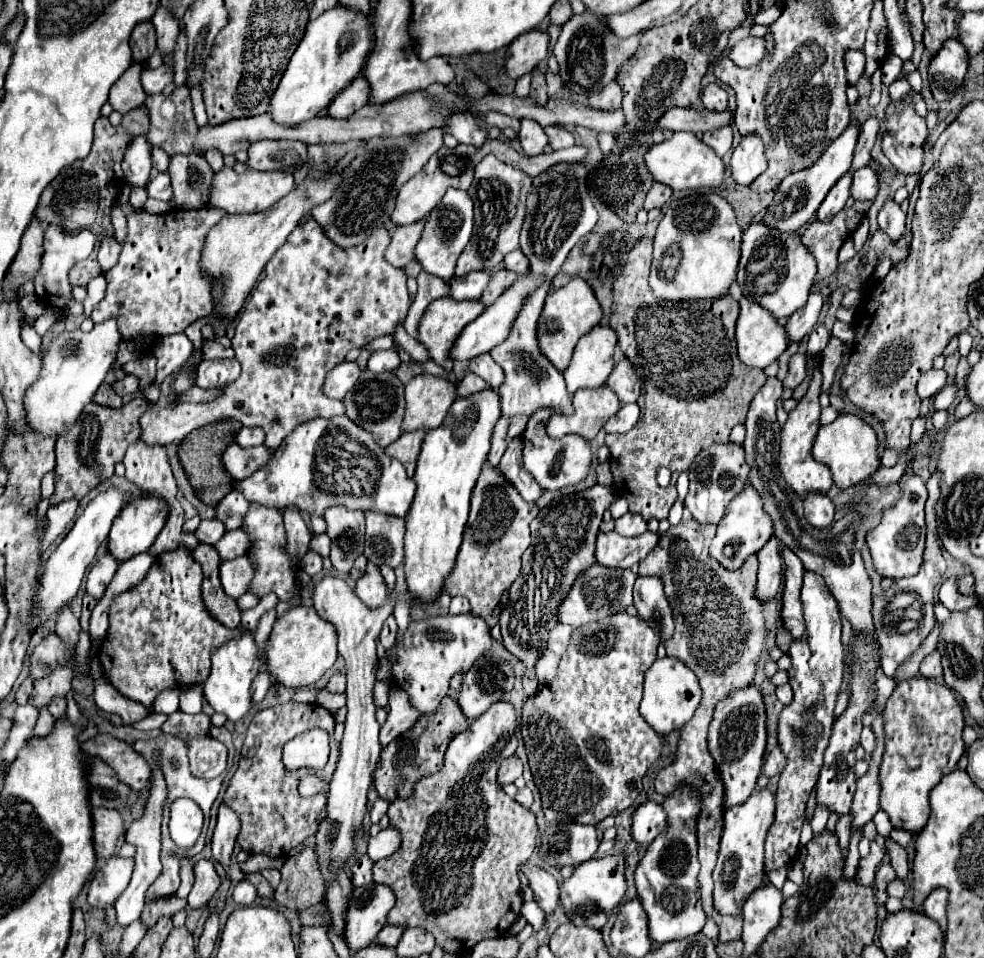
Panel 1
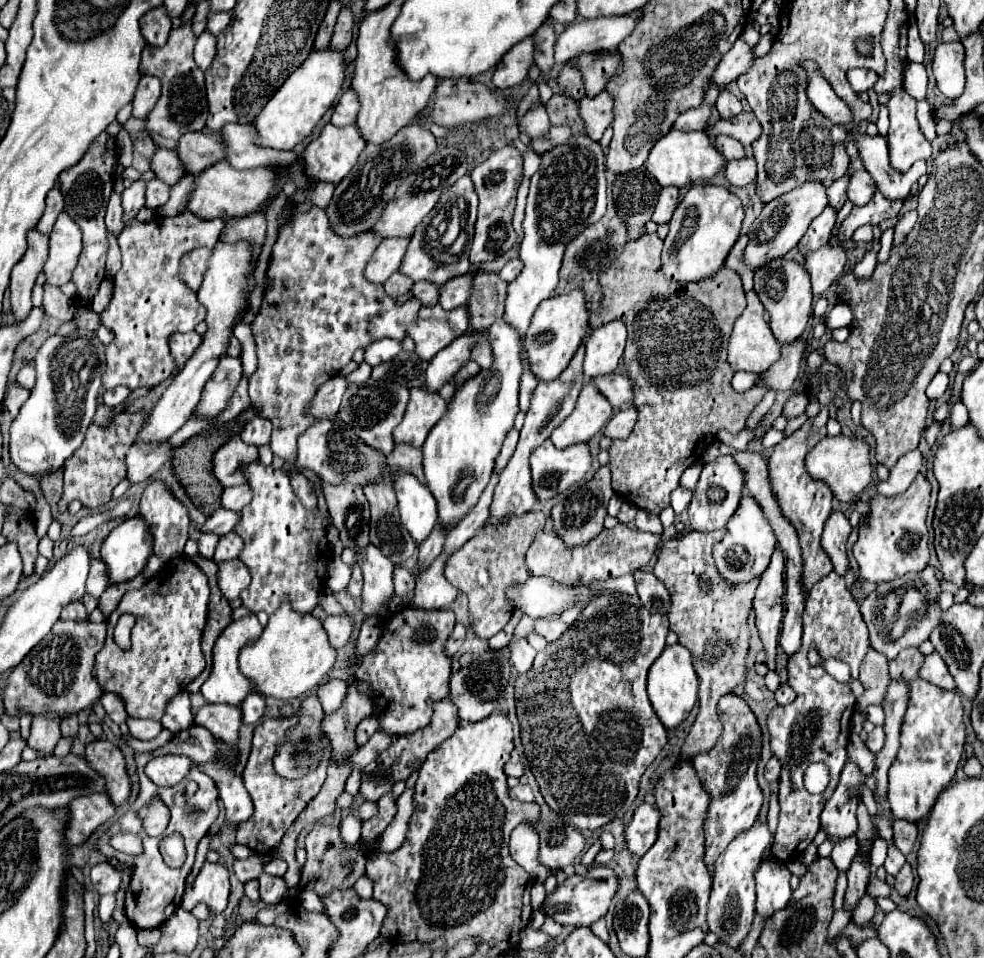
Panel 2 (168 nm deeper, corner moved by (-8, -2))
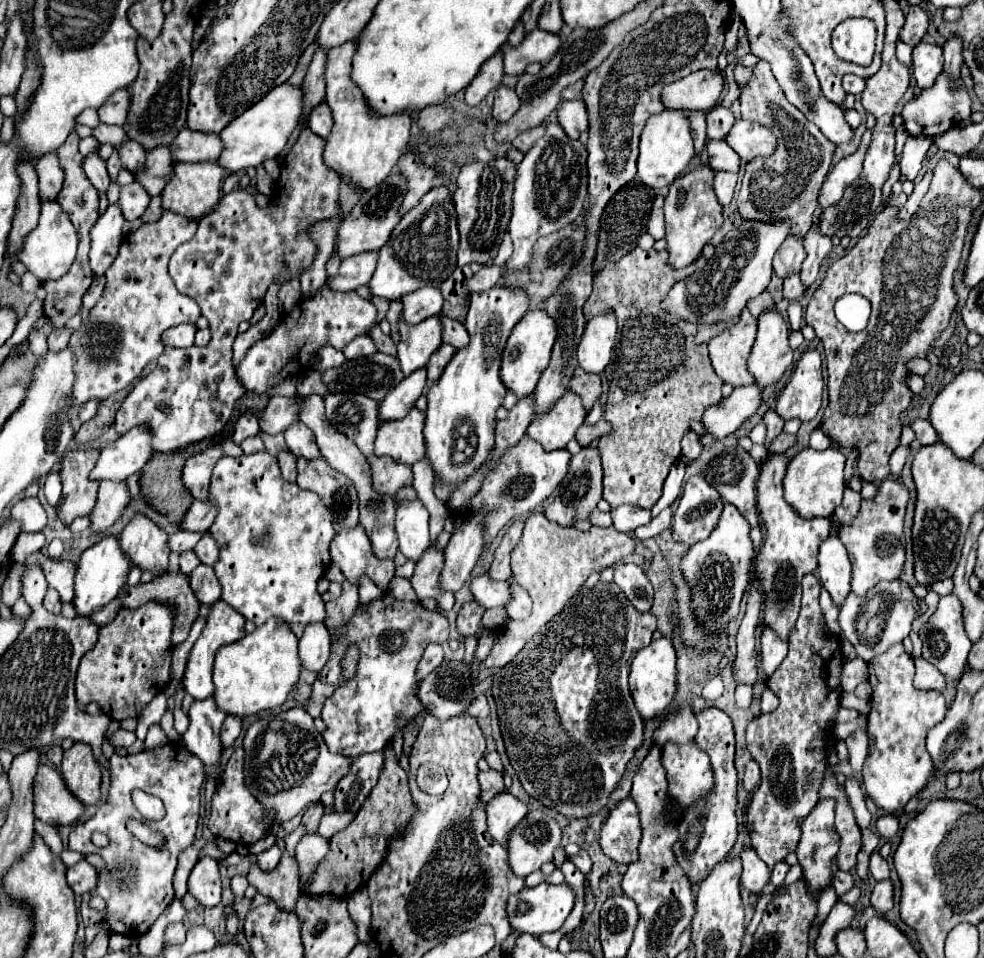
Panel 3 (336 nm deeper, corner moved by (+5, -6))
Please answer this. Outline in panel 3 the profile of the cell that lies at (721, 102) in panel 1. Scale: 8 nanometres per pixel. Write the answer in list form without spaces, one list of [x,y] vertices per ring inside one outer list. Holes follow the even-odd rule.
[[[723,105],[709,109],[707,111],[707,137],[709,139],[725,139],[733,121],[735,121],[735,117],[733,117],[731,109],[727,109]]]

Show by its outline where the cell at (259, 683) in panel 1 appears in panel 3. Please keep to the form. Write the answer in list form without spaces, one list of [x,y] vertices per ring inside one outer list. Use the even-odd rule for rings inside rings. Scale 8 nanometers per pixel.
[[[227,715],[223,727],[221,727],[221,743],[223,747],[233,745],[233,741],[239,737],[241,733],[241,719],[233,719],[233,715]]]

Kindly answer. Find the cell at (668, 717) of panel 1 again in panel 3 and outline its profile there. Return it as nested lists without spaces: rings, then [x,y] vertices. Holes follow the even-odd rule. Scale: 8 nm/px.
[[[661,637],[657,641],[651,641],[649,647],[641,649],[633,663],[631,663],[631,673],[629,673],[629,689],[635,699],[635,707],[641,713],[643,719],[653,719],[659,717],[675,699],[677,695],[677,669],[675,669],[675,647],[671,639]]]

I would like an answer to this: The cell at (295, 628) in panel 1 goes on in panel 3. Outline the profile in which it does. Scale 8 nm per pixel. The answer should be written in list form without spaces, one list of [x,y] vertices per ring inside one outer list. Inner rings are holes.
[[[269,619],[243,639],[225,645],[217,651],[213,683],[213,699],[219,709],[231,715],[257,715],[265,709],[273,709],[285,703],[287,695],[297,687],[301,675],[301,659],[297,653],[299,639],[291,631],[289,623],[281,619]]]

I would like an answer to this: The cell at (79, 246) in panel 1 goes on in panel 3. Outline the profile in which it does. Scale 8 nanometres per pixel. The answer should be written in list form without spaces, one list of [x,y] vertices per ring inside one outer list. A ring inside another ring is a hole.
[[[45,201],[41,203],[41,217],[39,225],[25,237],[23,251],[19,255],[19,261],[41,281],[55,281],[61,279],[71,263],[75,261],[75,251],[77,251],[77,229],[65,215],[65,211],[55,203],[55,201]]]

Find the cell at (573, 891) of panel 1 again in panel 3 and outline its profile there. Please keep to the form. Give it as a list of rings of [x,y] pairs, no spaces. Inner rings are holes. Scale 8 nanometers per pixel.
[[[541,883],[533,889],[525,887],[517,895],[511,895],[507,901],[507,913],[509,913],[511,927],[517,929],[519,933],[529,933],[533,937],[547,933],[547,931],[557,931],[573,907],[575,907],[575,891],[567,883],[561,883],[561,885]]]

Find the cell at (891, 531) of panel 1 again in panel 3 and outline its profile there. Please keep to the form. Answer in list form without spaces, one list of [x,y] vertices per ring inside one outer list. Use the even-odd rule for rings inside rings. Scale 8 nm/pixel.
[[[885,479],[879,485],[879,491],[873,499],[861,501],[859,515],[853,525],[839,529],[839,539],[849,551],[849,559],[853,565],[851,575],[851,591],[857,595],[865,595],[879,581],[893,581],[901,575],[905,565],[905,535],[903,535],[903,517],[909,501],[909,491],[903,483]]]

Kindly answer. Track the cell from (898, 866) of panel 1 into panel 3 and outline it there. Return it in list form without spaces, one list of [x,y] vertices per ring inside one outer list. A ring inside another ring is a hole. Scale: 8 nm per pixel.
[[[889,879],[877,881],[871,891],[871,905],[885,915],[889,909],[893,909],[893,883]]]

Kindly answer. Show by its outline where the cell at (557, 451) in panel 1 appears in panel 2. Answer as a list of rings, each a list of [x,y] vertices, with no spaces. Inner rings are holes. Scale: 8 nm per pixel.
[[[548,439],[532,453],[530,459],[534,495],[538,501],[554,499],[556,493],[578,483],[588,473],[590,463],[592,457],[586,443],[556,449]]]

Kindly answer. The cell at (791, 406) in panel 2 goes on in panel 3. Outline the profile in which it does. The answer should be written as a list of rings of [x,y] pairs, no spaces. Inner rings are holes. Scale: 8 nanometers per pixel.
[[[769,409],[763,417],[763,423],[767,425],[767,441],[765,441],[765,447],[783,431],[783,425],[785,425],[785,419],[781,419],[773,409]]]

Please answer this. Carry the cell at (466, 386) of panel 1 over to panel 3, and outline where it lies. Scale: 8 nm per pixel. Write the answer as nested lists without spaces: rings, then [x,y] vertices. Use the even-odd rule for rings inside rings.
[[[441,345],[433,353],[433,357],[427,363],[427,377],[429,377],[429,381],[435,383],[441,377],[441,373],[445,371],[445,367],[449,365],[449,359],[453,359],[453,355],[455,355],[455,349],[449,347],[449,345]]]

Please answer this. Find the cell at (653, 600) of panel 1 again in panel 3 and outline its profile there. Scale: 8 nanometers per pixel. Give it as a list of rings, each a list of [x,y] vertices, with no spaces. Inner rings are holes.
[[[619,563],[615,569],[615,583],[627,595],[627,599],[637,607],[637,611],[645,613],[653,605],[653,585],[645,571],[633,563]]]

